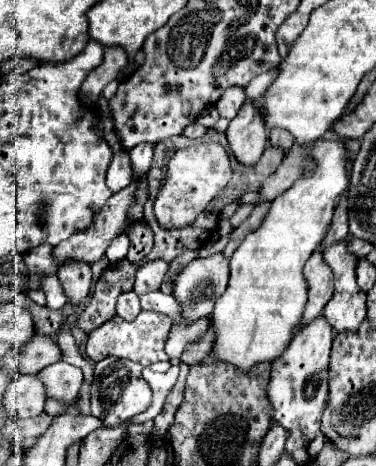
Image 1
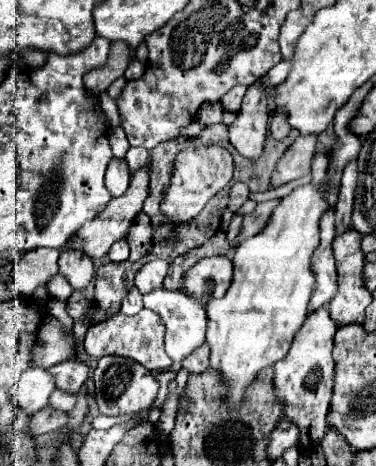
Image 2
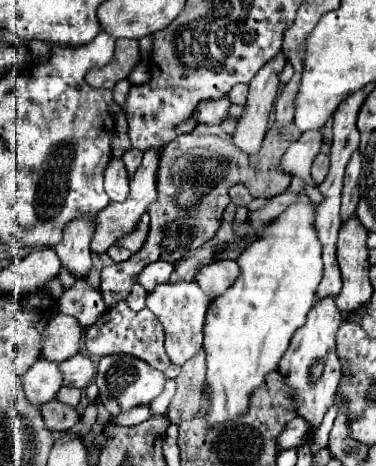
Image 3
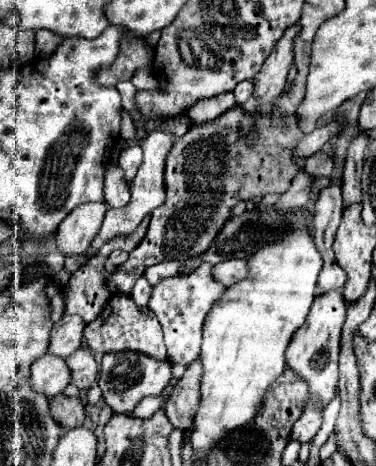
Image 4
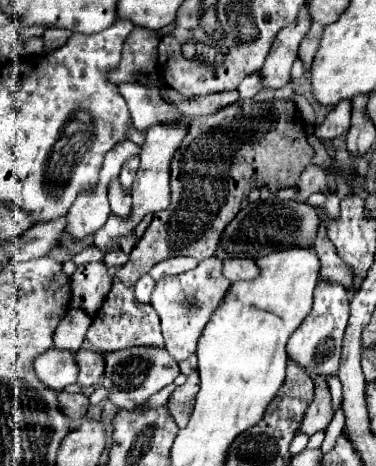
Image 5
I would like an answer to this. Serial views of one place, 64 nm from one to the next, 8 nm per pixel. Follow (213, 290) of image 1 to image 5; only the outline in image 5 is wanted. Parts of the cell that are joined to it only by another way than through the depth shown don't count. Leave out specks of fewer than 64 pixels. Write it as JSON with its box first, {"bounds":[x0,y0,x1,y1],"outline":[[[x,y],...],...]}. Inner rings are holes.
{"bounds":[224,258,260,282],"outline":[[[232,258],[224,262],[224,276],[228,276],[232,282],[238,280],[254,280],[260,276],[260,268],[256,260],[248,258]]]}

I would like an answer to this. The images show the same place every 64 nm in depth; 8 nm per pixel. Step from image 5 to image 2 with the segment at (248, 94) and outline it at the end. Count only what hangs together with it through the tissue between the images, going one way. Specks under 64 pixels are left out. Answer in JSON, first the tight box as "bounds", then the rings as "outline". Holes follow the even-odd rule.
{"bounds":[222,86,246,110],"outline":[[[236,86],[236,88],[232,88],[228,94],[224,94],[224,96],[222,96],[224,110],[238,110],[240,104],[242,104],[244,94],[246,94],[246,86]]]}

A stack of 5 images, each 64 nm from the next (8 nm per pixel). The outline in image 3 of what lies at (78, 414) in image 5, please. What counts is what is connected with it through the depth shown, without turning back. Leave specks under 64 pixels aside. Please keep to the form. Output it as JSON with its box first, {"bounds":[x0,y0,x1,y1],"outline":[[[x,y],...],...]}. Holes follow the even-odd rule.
{"bounds":[42,398,80,430],"outline":[[[54,398],[42,406],[42,416],[44,416],[46,424],[54,430],[70,430],[80,422],[78,410],[74,406],[60,402],[58,398]]]}

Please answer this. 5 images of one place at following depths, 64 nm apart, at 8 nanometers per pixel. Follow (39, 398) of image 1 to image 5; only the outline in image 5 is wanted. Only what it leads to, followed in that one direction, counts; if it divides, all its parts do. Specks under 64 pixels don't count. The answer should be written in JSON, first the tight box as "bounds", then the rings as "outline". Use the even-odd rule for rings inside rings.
{"bounds":[34,348,78,390],"outline":[[[50,348],[36,358],[34,368],[40,380],[48,384],[48,388],[64,390],[68,384],[74,384],[78,380],[78,362],[76,352],[72,350]]]}

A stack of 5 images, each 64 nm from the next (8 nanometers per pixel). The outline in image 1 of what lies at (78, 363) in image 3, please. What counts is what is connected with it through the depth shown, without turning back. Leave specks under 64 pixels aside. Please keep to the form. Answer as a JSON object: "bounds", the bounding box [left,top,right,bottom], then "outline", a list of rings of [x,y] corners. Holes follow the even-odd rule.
{"bounds":[38,360,84,404],"outline":[[[60,360],[56,364],[50,364],[38,376],[48,386],[48,396],[50,398],[56,398],[56,400],[62,400],[62,402],[70,402],[70,404],[76,402],[78,390],[80,390],[82,380],[84,380],[82,370],[72,366],[72,364],[66,364],[64,360]]]}

